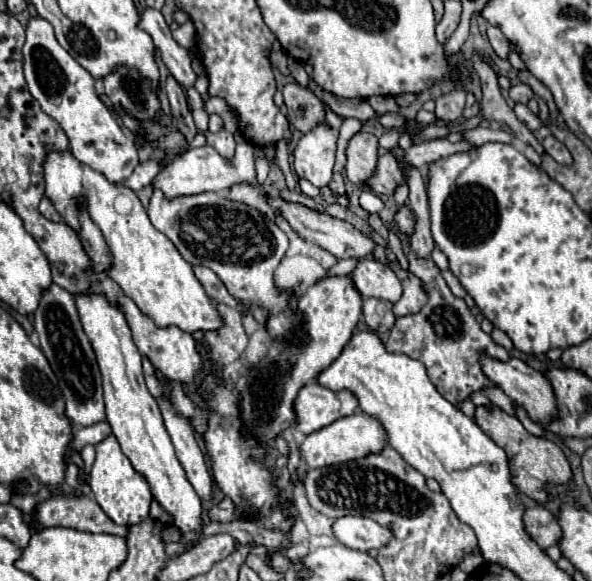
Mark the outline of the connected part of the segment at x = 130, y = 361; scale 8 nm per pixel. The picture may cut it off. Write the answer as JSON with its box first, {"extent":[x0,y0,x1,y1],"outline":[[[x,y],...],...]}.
{"extent":[75,293,203,551],"outline":[[[77,293],[75,305],[83,331],[93,345],[103,375],[107,423],[111,425],[111,431],[117,437],[123,453],[129,457],[133,469],[149,483],[153,499],[161,505],[165,513],[171,515],[173,527],[181,531],[181,543],[185,545],[185,551],[191,551],[203,539],[201,499],[195,495],[191,483],[187,481],[187,475],[175,455],[173,443],[163,425],[159,403],[145,385],[141,353],[133,343],[127,317],[103,293]]]}

